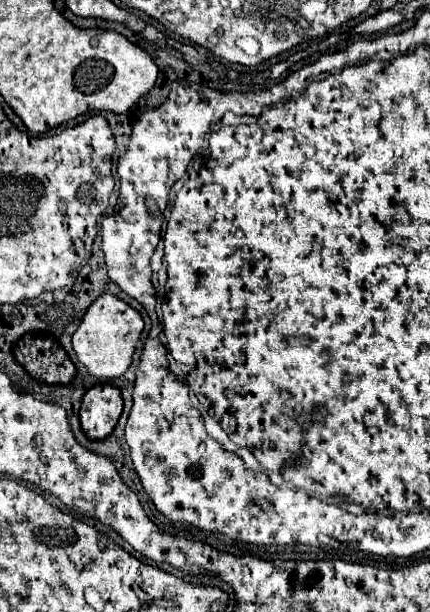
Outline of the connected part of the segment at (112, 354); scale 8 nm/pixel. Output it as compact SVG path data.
M103 294L87 308L85 316L81 318L81 324L73 334L73 350L77 352L77 358L87 366L89 374L111 380L125 374L125 370L129 368L141 332L141 314L125 304L121 298L113 294Z

